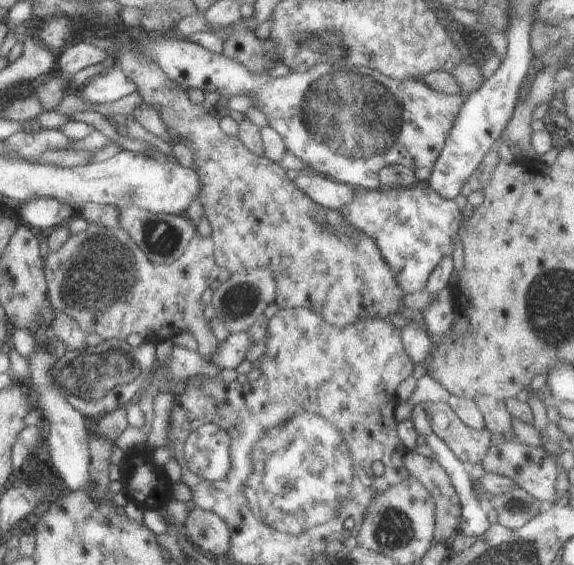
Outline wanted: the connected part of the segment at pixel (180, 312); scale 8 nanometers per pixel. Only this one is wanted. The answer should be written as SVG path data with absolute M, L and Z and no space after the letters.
M87 224L85 231L70 234L59 251L48 250L42 259L45 268L46 297L50 308L70 317L85 333L93 332L101 341L115 339L126 341L131 334L138 334L143 341L161 342L184 330L193 334L197 342L196 353L207 360L218 347L214 339L213 324L204 321L203 306L199 302L201 293L213 282L221 270L214 263L210 237L199 235L196 230L188 240L186 249L171 264L151 264L143 252L122 230L115 227L105 228L96 224Z

